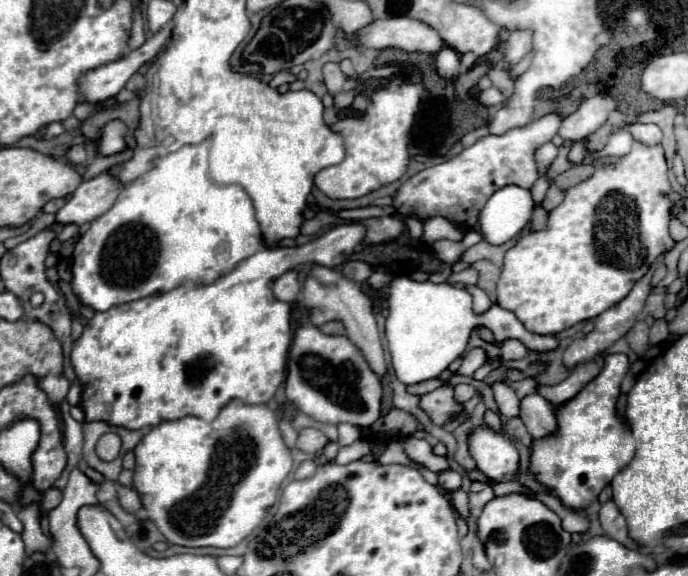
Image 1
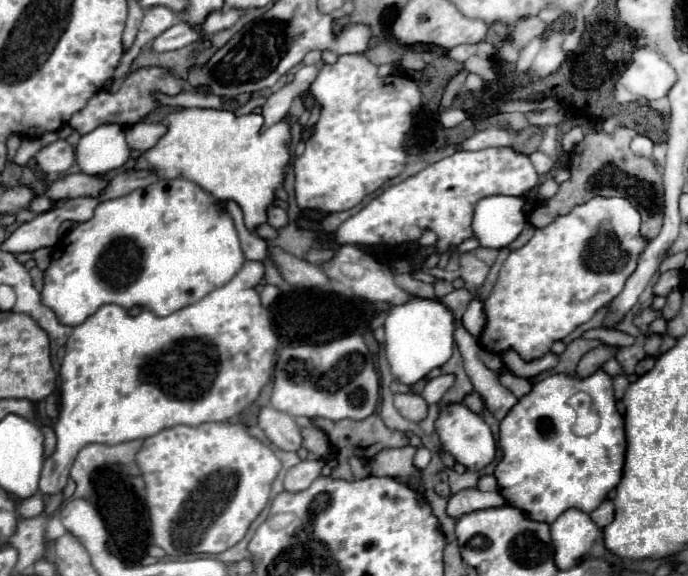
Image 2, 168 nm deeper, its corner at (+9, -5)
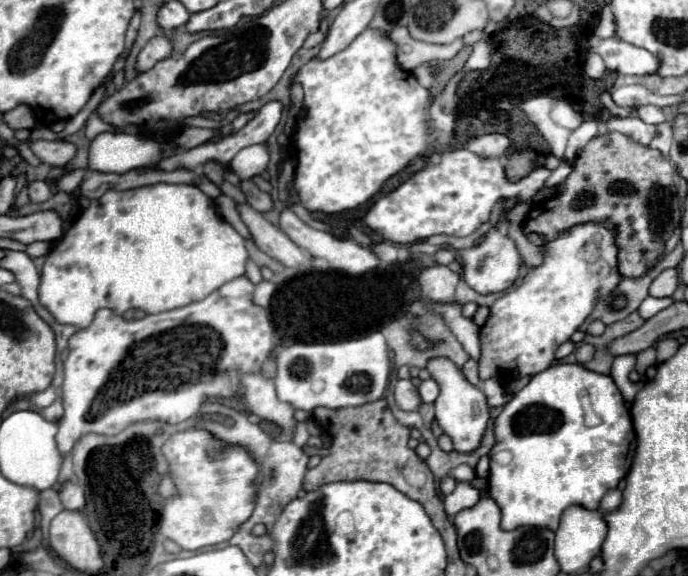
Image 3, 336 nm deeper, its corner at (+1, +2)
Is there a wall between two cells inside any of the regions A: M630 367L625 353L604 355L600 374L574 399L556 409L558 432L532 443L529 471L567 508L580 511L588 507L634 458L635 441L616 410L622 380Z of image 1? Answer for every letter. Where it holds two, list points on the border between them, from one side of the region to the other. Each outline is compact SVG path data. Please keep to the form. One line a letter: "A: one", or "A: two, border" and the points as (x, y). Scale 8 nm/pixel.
A: one

